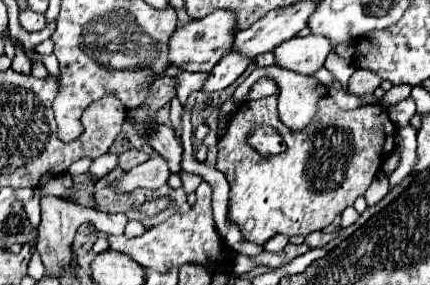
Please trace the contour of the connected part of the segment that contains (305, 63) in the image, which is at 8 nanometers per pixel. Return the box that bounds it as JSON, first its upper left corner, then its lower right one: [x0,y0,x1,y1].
[274,34,332,76]

